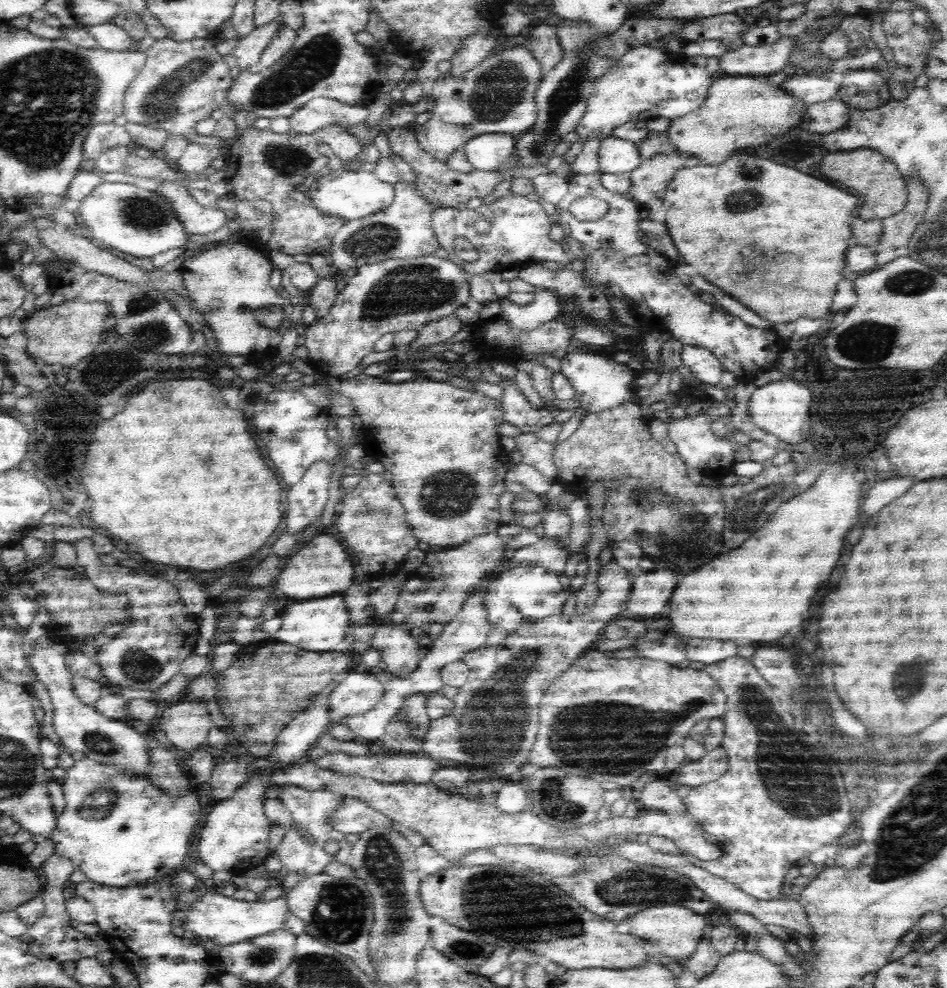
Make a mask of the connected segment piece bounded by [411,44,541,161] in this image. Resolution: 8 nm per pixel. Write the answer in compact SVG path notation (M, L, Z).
M526 45L494 50L464 76L441 74L431 92L436 106L430 118L411 130L420 148L441 161L480 134L524 132L536 120L535 91L540 80L538 61Z

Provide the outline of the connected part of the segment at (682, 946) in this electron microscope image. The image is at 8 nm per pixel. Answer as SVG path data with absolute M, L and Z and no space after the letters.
M660 906L650 907L644 912L638 912L634 916L629 917L628 926L630 934L634 934L643 941L652 943L664 954L664 957L676 958L678 962L682 958L686 960L696 951L700 939L704 938L704 928L706 928L706 920L704 916L698 916L698 913L681 906Z

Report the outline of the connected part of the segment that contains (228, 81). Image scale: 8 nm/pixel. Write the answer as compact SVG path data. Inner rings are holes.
M167 36L147 43L146 61L144 68L128 87L123 102L123 113L126 121L138 125L146 125L155 130L162 130L170 136L182 136L188 144L202 140L195 131L196 124L208 118L214 110L221 108L227 96L228 89L233 83L231 68L224 62L223 56L216 51L204 38L177 41Z

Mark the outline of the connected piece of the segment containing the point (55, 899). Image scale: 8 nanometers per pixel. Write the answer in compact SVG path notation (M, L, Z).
M54 854L46 860L43 868L44 886L42 900L45 904L44 914L34 923L29 925L29 929L24 935L28 947L32 953L40 959L54 960L56 963L76 962L86 958L96 958L101 952L99 944L90 935L78 931L71 925L70 917L66 912L66 898L64 898L64 888L66 882L70 880L74 868L68 860L61 860Z

